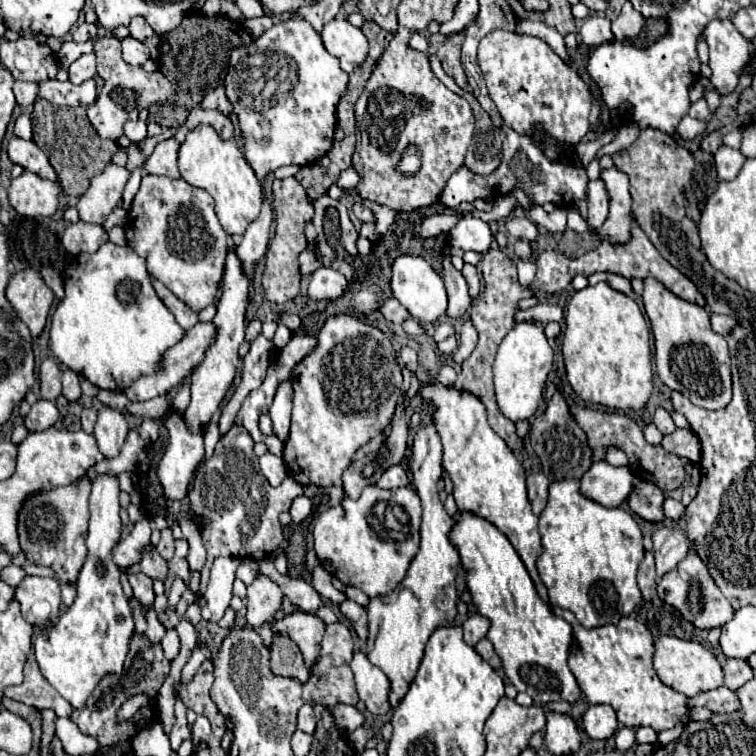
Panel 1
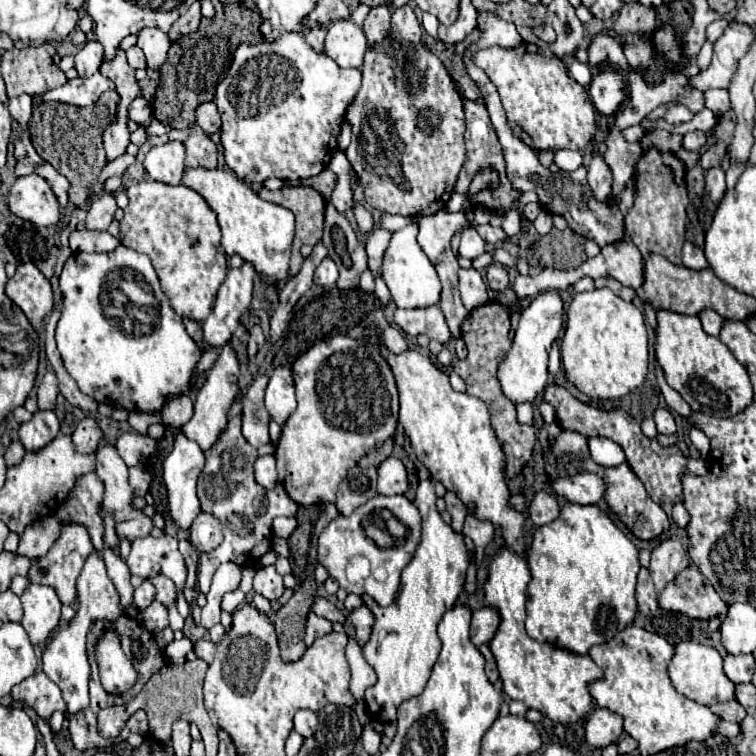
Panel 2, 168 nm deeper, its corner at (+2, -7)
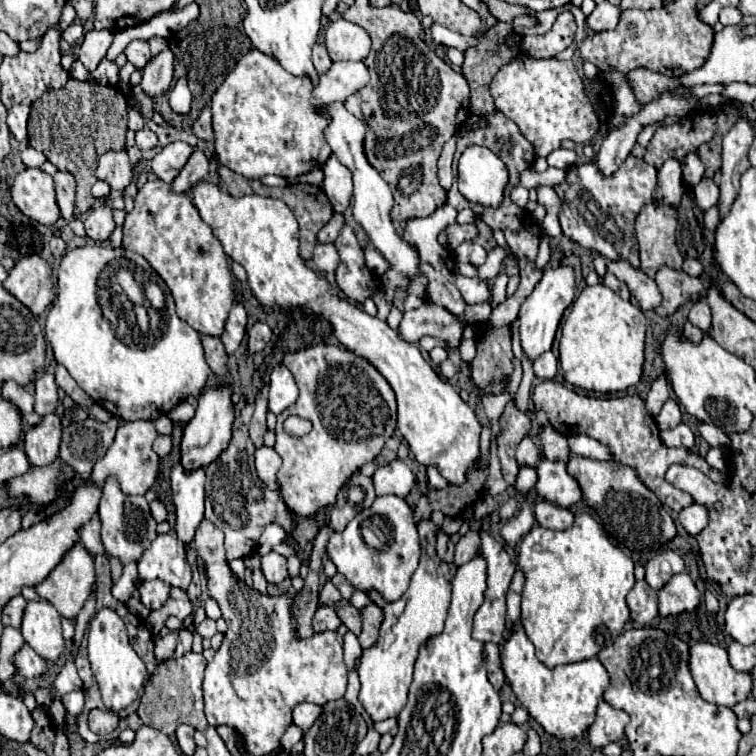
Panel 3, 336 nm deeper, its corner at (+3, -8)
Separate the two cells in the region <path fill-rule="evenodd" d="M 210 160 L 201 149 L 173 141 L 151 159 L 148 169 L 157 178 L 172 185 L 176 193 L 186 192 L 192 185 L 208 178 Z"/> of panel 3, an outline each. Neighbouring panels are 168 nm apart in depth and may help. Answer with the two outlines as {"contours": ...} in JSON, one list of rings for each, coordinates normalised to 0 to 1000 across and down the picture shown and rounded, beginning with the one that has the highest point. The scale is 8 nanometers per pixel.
{"contours":[[[[237,185],[229,187],[229,189],[218,192],[213,200],[208,200],[208,204],[197,214],[196,224],[213,239],[226,243],[242,220],[247,217],[247,212],[255,200],[257,194],[249,189]]],[[[257,196],[250,206],[247,217],[234,231],[234,235],[225,245],[233,255],[246,254],[254,245],[275,235],[278,212],[266,197]]]]}

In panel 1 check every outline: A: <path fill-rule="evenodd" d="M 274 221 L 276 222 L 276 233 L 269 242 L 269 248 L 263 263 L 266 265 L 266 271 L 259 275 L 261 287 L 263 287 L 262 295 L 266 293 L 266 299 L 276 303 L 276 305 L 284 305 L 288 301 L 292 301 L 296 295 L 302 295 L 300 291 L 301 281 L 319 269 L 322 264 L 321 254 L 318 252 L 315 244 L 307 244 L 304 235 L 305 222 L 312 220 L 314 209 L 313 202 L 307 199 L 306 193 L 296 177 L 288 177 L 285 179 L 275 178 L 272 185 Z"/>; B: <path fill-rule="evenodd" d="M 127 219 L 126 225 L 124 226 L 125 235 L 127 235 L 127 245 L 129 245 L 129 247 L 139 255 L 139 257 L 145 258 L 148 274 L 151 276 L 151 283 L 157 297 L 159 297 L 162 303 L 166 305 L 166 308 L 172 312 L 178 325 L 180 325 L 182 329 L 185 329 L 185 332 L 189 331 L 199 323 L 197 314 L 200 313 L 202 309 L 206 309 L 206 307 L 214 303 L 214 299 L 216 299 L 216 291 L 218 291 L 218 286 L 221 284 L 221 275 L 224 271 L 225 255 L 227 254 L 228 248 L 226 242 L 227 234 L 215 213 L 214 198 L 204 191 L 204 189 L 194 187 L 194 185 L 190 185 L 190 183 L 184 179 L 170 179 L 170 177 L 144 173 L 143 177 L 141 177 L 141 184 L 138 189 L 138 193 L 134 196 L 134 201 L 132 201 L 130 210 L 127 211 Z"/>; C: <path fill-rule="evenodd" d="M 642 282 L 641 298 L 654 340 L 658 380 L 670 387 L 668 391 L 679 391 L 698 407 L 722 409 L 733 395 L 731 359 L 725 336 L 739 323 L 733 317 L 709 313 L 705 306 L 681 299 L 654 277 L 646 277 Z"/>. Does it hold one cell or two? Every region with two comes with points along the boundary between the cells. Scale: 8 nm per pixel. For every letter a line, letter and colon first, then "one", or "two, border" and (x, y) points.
A: two, border (307, 244), (298, 256), (298, 267), (303, 277)
B: two, border (151, 277), (157, 278), (196, 314)
C: two, border (710, 313), (709, 321), (711, 327), (724, 336)

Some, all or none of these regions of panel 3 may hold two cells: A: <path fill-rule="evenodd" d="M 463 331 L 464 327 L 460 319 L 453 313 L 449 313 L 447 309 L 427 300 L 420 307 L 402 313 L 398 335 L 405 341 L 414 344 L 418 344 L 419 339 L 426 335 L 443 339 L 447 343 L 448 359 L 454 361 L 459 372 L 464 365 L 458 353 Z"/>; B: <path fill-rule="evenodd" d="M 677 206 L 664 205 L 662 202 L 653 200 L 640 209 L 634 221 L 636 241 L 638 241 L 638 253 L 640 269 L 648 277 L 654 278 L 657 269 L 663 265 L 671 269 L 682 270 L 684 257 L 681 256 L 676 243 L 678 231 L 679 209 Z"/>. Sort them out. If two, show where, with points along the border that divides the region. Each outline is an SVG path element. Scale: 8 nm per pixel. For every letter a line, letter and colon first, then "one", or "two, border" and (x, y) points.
A: one
B: one

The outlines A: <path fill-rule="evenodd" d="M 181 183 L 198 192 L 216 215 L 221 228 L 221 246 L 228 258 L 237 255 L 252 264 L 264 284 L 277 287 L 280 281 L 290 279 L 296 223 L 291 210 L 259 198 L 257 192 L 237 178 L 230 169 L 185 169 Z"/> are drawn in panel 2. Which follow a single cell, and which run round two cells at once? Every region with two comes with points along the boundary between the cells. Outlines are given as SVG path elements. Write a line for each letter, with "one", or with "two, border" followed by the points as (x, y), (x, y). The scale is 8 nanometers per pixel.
A: one

